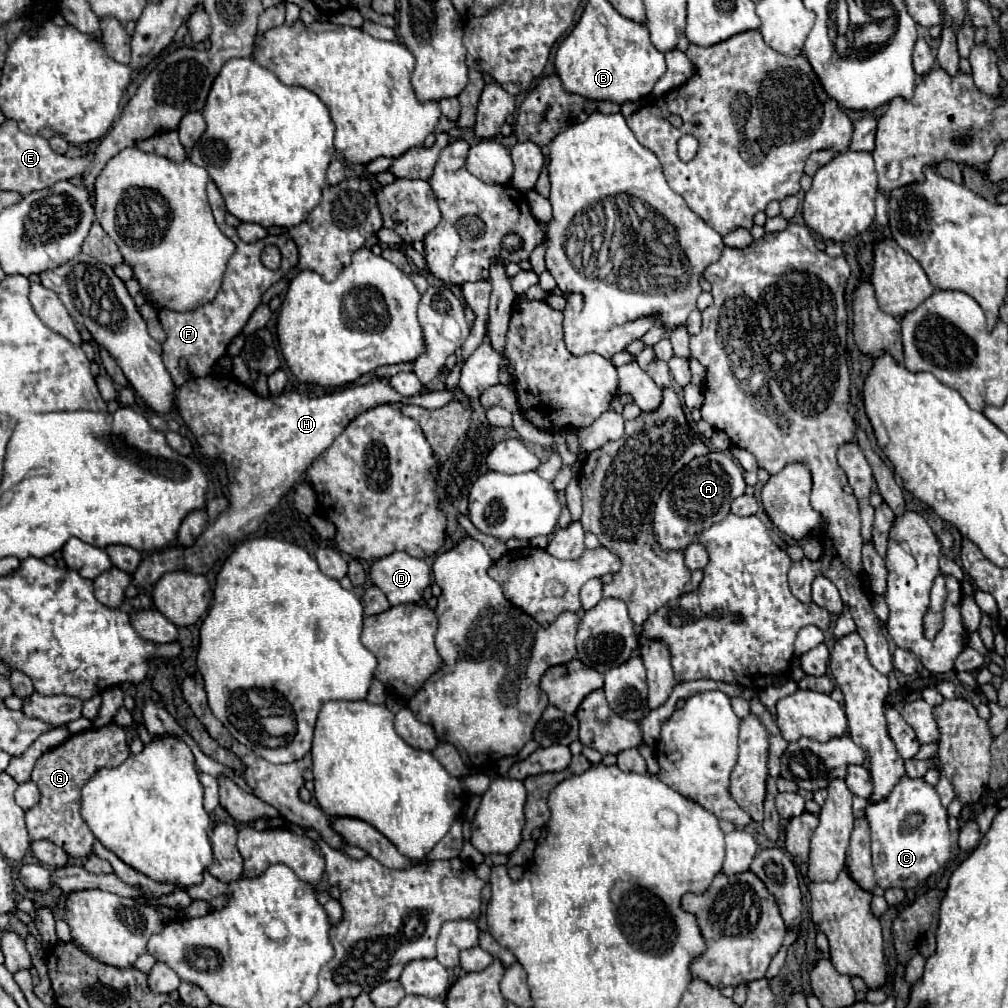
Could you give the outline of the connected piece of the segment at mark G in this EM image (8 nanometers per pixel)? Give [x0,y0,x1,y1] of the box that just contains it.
[26,724,130,858]

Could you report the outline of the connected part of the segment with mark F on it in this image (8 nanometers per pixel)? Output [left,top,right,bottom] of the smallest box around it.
[158,180,298,386]

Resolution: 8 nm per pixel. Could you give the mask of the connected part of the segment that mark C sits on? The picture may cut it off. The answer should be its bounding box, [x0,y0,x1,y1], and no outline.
[866,776,948,888]

